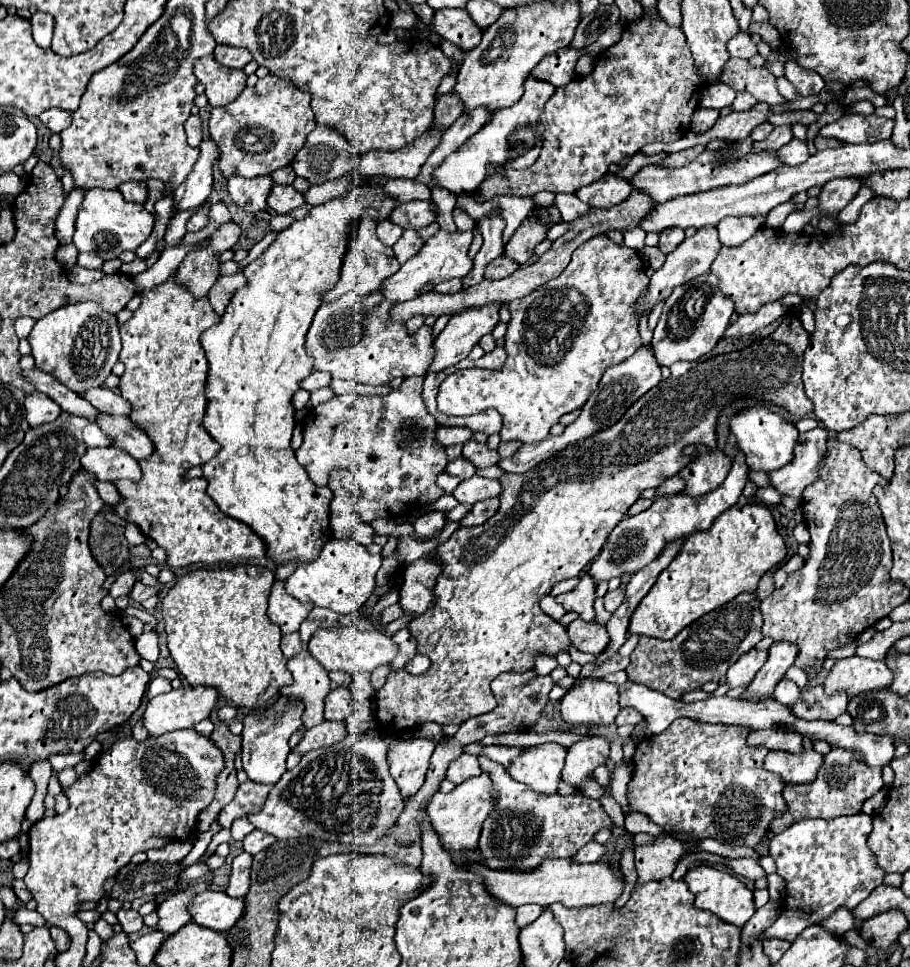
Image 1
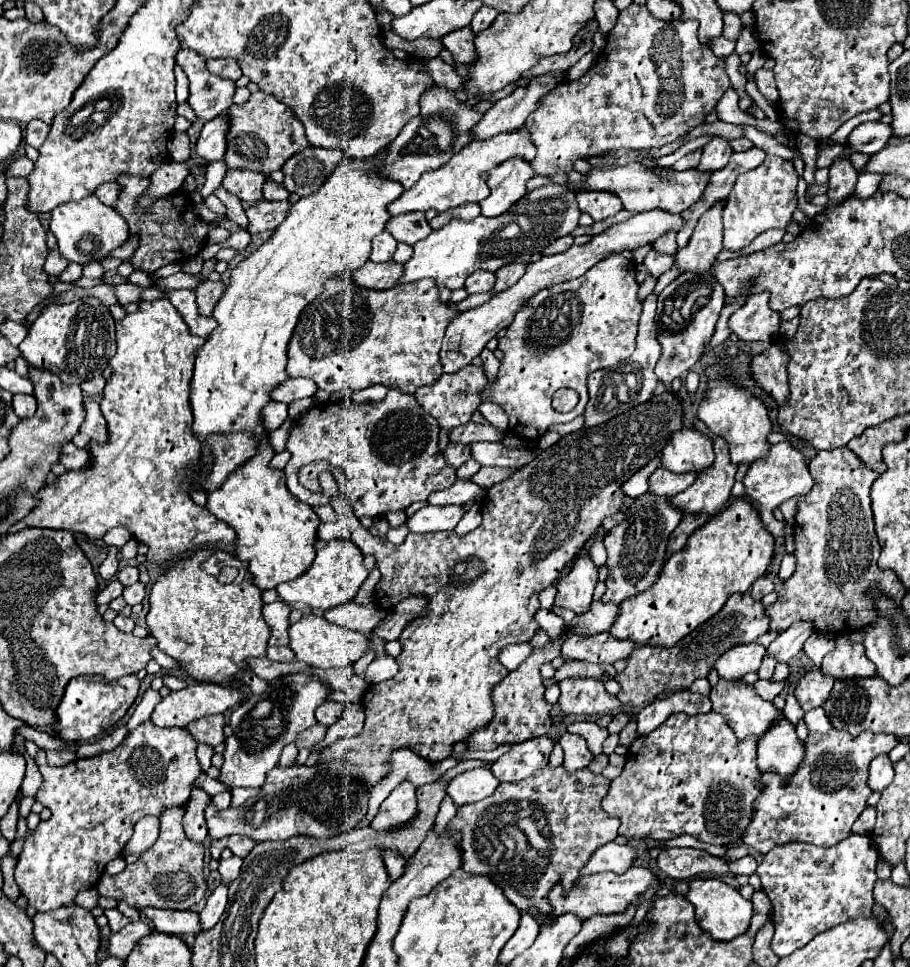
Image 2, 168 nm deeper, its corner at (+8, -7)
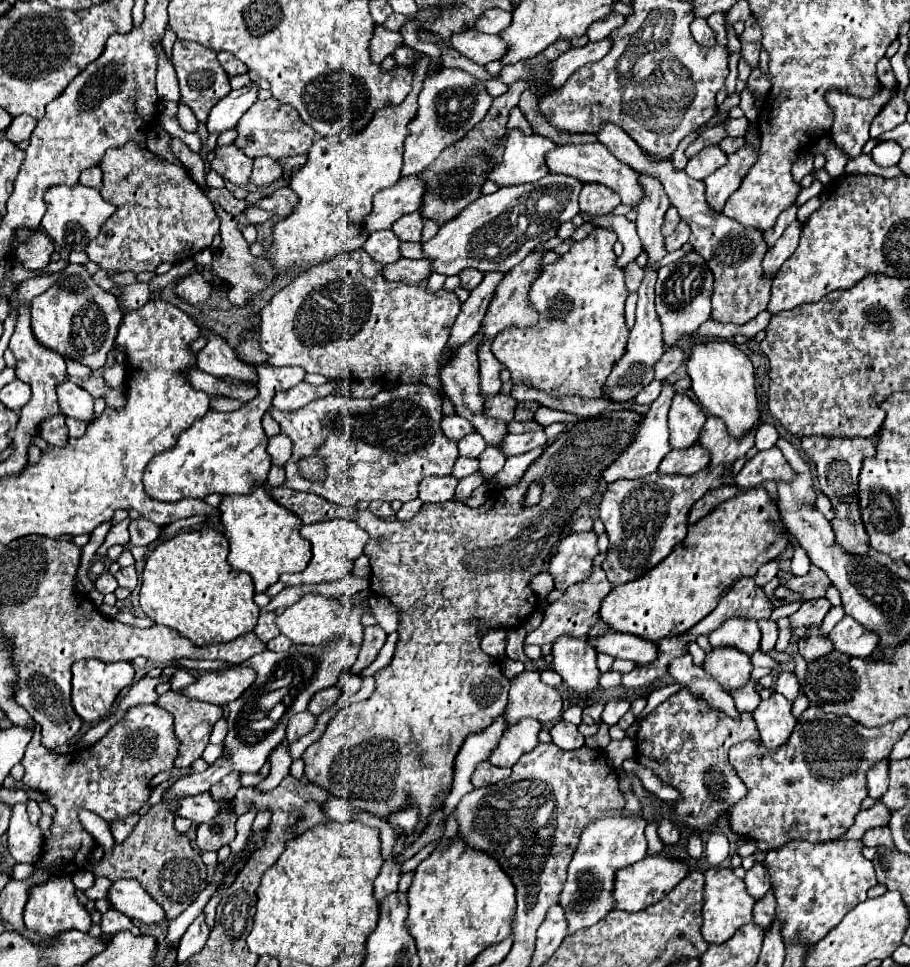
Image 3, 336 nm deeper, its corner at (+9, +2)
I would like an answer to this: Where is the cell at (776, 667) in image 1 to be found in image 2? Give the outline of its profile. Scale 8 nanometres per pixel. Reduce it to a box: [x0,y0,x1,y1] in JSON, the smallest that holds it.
[767,622,817,662]

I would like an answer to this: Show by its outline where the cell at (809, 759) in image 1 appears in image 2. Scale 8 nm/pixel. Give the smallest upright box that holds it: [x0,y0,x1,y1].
[757,714,805,778]

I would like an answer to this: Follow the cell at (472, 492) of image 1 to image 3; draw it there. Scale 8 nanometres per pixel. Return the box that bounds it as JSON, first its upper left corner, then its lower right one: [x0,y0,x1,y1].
[420,477,458,503]

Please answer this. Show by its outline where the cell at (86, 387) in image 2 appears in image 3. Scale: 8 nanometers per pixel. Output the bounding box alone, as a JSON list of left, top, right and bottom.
[66,361,92,381]

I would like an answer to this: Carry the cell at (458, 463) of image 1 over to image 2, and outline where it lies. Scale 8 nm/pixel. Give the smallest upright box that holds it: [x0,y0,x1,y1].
[443,442,471,468]

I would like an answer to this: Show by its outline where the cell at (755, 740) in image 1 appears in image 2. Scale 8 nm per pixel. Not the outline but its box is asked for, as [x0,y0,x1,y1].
[709,678,781,740]

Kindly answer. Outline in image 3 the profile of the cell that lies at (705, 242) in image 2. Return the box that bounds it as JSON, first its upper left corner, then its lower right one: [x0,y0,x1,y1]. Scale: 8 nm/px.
[704,145,758,213]

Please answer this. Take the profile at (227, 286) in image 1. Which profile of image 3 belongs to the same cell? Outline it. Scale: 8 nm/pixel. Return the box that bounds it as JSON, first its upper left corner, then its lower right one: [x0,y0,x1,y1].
[176,273,212,303]

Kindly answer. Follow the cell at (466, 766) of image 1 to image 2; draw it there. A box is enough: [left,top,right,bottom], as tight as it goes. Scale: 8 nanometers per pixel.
[447,766,499,806]

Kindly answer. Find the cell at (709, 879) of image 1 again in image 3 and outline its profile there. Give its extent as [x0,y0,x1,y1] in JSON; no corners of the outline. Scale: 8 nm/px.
[702,869,754,943]

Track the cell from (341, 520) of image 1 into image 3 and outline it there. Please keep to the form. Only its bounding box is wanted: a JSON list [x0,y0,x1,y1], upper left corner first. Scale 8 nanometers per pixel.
[270,409,644,821]

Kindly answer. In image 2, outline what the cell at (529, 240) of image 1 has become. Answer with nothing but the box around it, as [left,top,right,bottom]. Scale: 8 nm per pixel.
[491,264,525,294]

